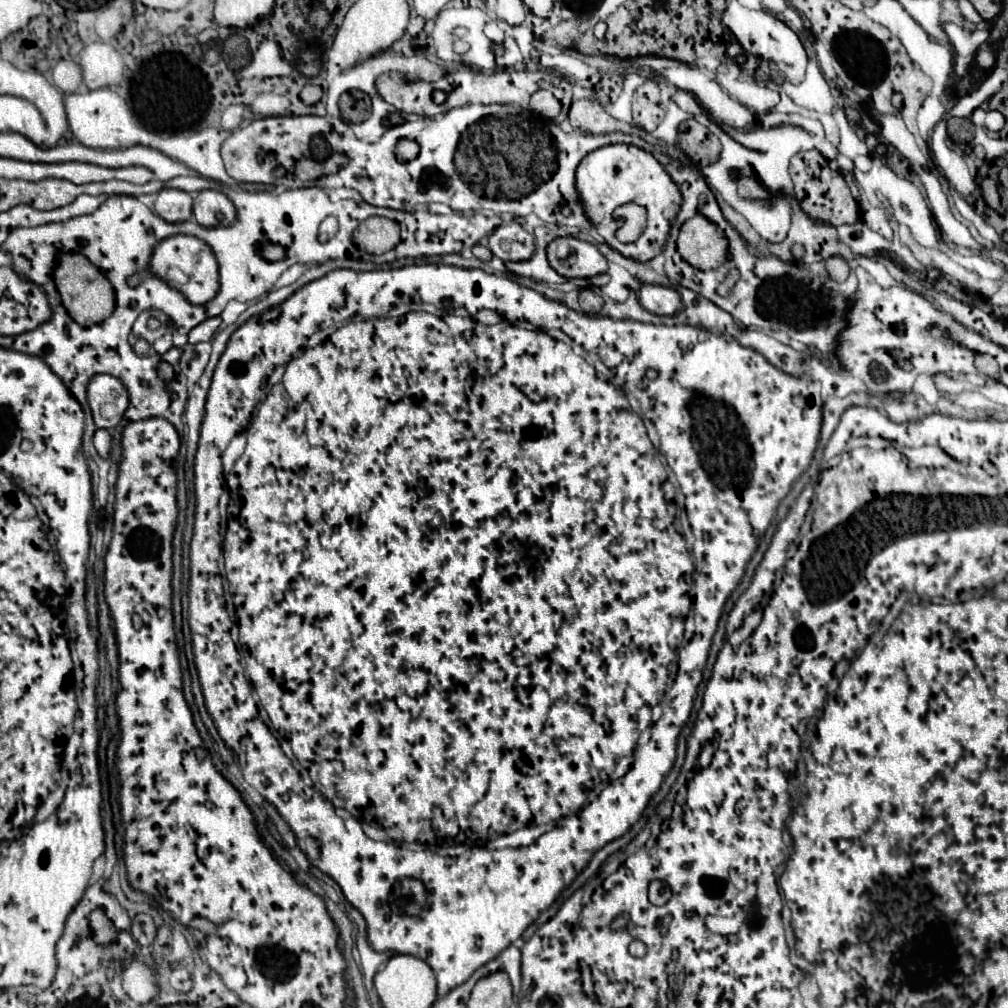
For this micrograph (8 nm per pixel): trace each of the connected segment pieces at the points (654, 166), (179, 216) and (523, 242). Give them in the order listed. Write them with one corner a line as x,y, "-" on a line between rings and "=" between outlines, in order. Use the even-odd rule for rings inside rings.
608,145
588,153
576,169
576,189
580,195
580,203
584,207
586,217
594,225
594,229
604,237
604,241
622,253
624,257
636,261
650,261
658,253
662,253
666,245
666,237
670,233
670,223
680,209
680,191
664,167
646,151
634,145
-
626,203
638,203
646,209
648,219
642,235
634,243
620,243
616,239
618,219
612,217
612,211
=
162,189
156,197
156,213
168,223
182,223
192,217
192,195
180,189
=
500,225
490,235
490,251
502,261
526,261
534,255
534,235
522,225

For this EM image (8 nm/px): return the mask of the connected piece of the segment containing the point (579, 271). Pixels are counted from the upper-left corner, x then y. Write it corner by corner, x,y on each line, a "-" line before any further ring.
558,237
548,245
550,265
564,277
590,279
608,271
604,255
586,241
574,237

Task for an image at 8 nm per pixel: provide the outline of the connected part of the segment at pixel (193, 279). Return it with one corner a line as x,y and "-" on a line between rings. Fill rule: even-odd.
174,235
164,239
162,243
156,245
150,261
152,273
156,273
160,279
164,279
170,287
178,289
192,305
204,305
210,299
216,297
220,289
218,281
218,263
212,253
212,249
200,241
198,237
190,235

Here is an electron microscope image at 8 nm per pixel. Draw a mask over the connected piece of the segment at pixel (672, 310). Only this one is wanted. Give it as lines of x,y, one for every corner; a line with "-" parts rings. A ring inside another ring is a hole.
640,285
638,289
640,305
656,315
676,315
682,311
682,299
672,287
660,285

